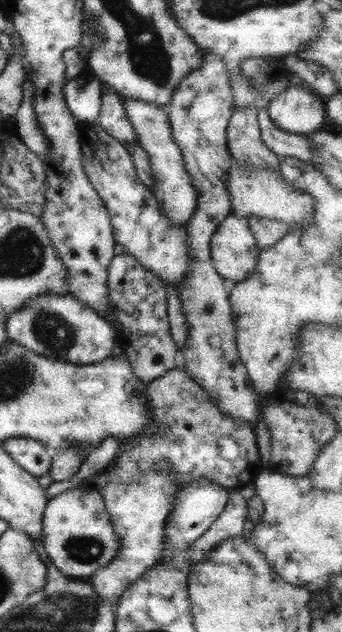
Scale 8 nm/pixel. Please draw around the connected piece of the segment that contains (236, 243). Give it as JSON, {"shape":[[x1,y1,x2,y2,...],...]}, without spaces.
{"shape":[[238,215,226,216,211,237,211,259,224,279,241,282,253,275,262,250,255,243,248,220]]}

